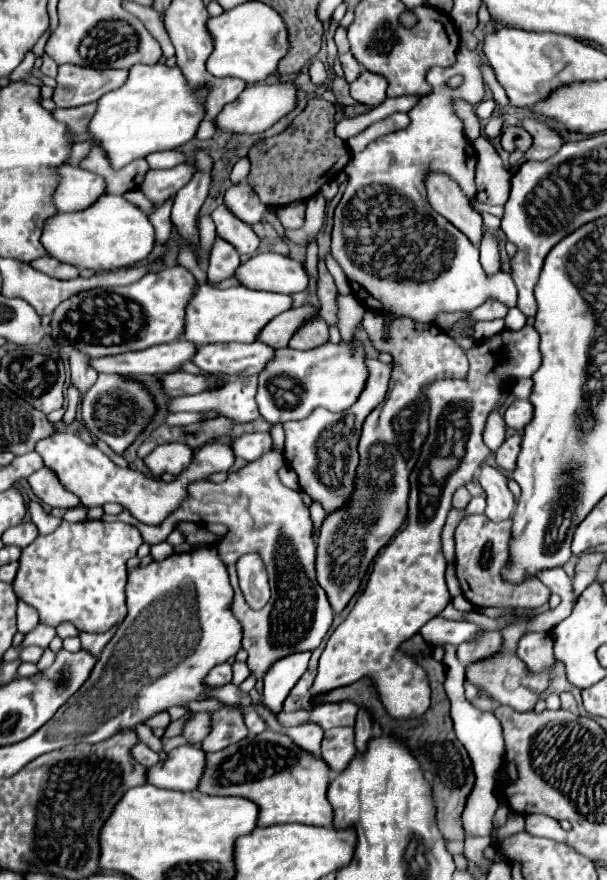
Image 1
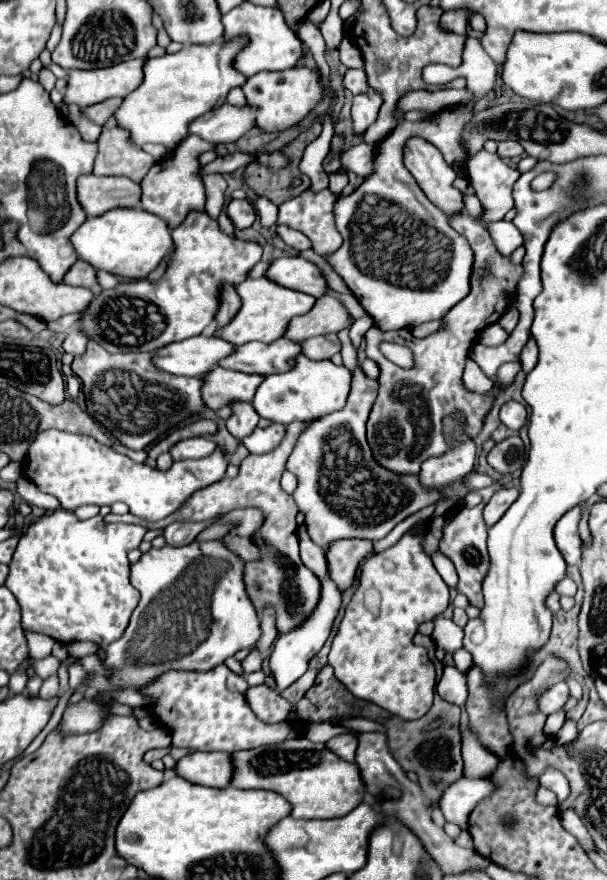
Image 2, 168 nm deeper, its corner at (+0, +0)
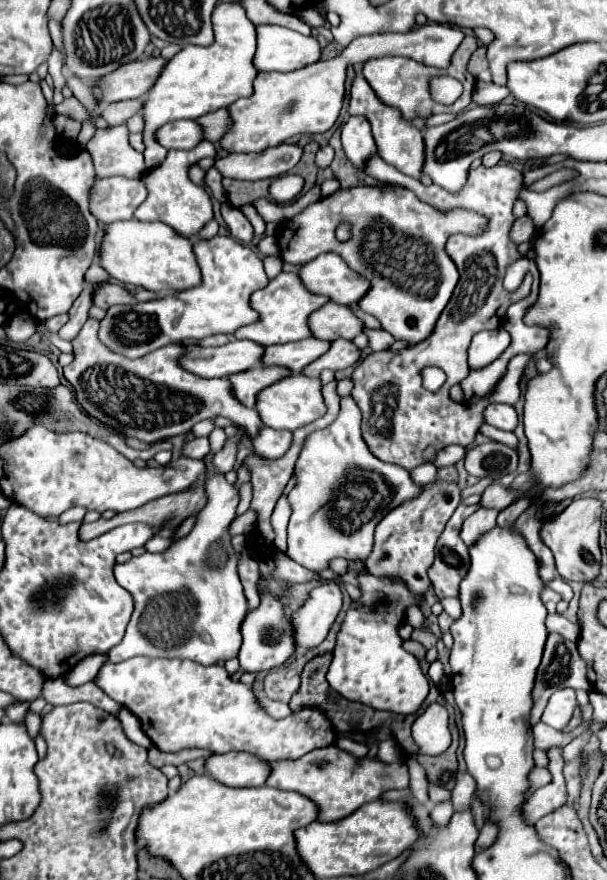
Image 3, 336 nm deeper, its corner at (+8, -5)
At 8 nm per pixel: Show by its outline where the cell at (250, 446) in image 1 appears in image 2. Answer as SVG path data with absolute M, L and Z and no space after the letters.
M270 424L268 428L256 428L250 436L242 440L242 444L248 448L250 454L264 454L274 450L284 436L284 426L282 424Z

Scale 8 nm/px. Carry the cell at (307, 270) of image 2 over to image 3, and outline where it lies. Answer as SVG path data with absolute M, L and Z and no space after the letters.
M322 253L300 269L304 285L342 305L356 305L370 289L370 281L352 271L336 253Z

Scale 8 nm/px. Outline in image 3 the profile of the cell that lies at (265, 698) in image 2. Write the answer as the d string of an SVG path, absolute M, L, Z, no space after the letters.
M260 697L260 705L264 705L264 709L270 711L274 719L282 719L282 717L288 717L292 713L288 703L276 703L276 701L270 701L268 697Z

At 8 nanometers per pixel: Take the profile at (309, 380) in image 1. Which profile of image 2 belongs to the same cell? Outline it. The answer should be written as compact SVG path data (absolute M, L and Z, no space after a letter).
M298 356L292 370L284 374L266 376L258 386L258 392L252 400L256 412L262 418L278 424L290 424L296 420L314 420L318 416L330 414L346 406L346 398L350 394L352 372L346 366L336 366L330 360L310 360L306 356Z

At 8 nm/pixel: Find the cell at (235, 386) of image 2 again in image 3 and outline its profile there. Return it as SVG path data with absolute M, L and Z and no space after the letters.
M268 365L268 367L254 367L242 373L236 373L230 377L230 381L234 383L234 395L244 403L244 405L252 405L256 403L256 395L274 385L276 381L288 377L292 371L288 367L280 367L280 365Z

